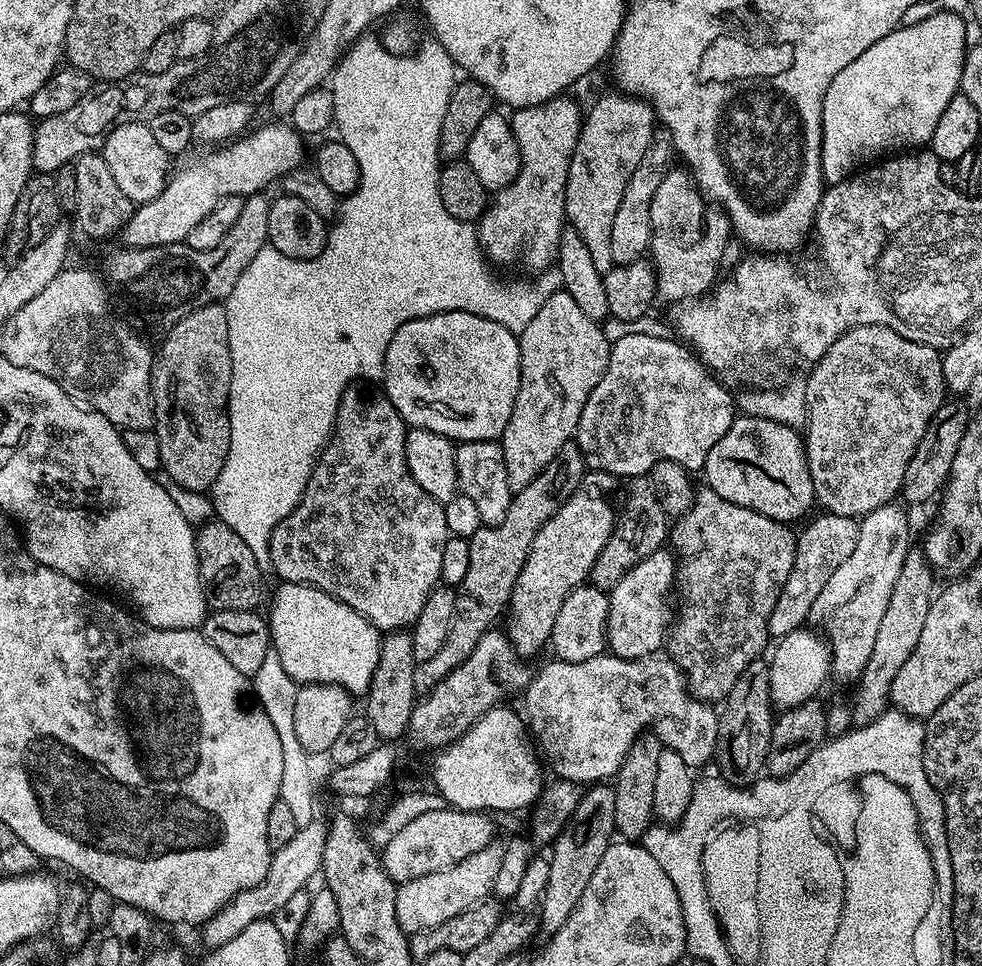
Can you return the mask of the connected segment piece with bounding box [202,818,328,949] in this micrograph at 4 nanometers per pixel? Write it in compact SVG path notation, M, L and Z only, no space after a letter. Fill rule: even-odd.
M317 818L310 822L310 826L302 826L294 834L294 838L290 838L290 842L286 842L286 846L275 849L270 866L266 870L266 878L262 878L262 882L258 886L239 892L227 906L218 910L218 914L214 914L205 922L202 932L204 932L204 940L208 943L209 949L230 942L230 938L238 938L238 934L242 934L242 930L246 930L246 926L250 926L250 922L275 917L277 915L275 912L283 904L290 903L307 886L308 879L315 872L317 875L321 871L328 837L328 824L322 820Z

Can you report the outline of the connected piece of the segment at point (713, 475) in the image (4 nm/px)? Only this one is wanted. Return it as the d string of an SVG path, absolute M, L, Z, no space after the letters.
M737 415L730 430L726 430L726 434L718 438L714 450L706 454L702 475L708 479L705 480L707 487L715 490L722 498L726 498L726 502L749 508L771 520L793 522L792 520L798 519L799 516L807 517L809 515L807 512L816 504L805 437L797 429L785 428L783 424L775 424L761 416Z

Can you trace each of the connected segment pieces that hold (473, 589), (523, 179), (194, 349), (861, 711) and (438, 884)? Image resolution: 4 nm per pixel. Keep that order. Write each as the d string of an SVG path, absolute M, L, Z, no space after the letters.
M569 442L558 450L558 454L547 464L523 490L513 495L506 518L493 528L479 528L468 540L470 546L470 566L466 569L466 578L455 589L456 613L450 626L450 635L445 644L426 662L416 665L414 670L414 686L417 693L427 694L432 687L446 674L450 674L470 654L474 654L474 646L482 642L482 634L493 627L496 619L505 615L508 601L512 598L514 582L518 582L518 574L522 574L522 566L530 554L530 546L534 546L534 538L542 526L558 509L578 490L584 480L586 465L584 456L576 443Z
M561 94L544 104L518 108L511 113L512 133L520 147L518 178L491 197L488 208L478 221L480 246L493 265L514 263L531 244L536 248L544 244L545 258L548 262L555 261L560 235L566 227L564 195L570 158L582 127L582 108L580 112L570 97Z
M223 303L207 304L187 312L167 329L168 337L160 344L152 362L152 410L154 431L160 447L160 466L180 488L207 493L218 478L230 450L228 395L232 381L232 359L228 337L228 310Z
M916 546L909 547L906 562L902 562L902 570L898 573L898 582L894 582L894 591L890 593L886 614L882 614L878 638L874 638L874 650L870 650L870 662L866 662L855 685L856 700L851 701L853 725L867 726L889 707L894 678L897 677L898 670L902 670L906 658L914 654L914 646L918 646L918 637L922 635L926 614L930 614L930 606L934 599L932 576L934 577L934 569L923 551Z
M493 842L446 870L438 870L434 874L426 874L399 885L396 889L398 926L402 926L402 930L409 934L430 930L430 926L442 926L442 922L454 918L454 914L462 914L462 910L473 908L480 901L489 899L493 895L494 877L502 866L503 853L503 847Z

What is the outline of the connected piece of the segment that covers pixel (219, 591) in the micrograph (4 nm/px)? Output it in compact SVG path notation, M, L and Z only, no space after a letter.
M212 518L209 524L204 524L201 528L195 529L196 534L196 553L200 563L200 581L204 584L204 590L208 598L209 605L213 609L225 608L226 610L246 610L253 611L257 607L256 603L260 600L260 576L262 569L254 558L250 546L230 530L219 518Z

